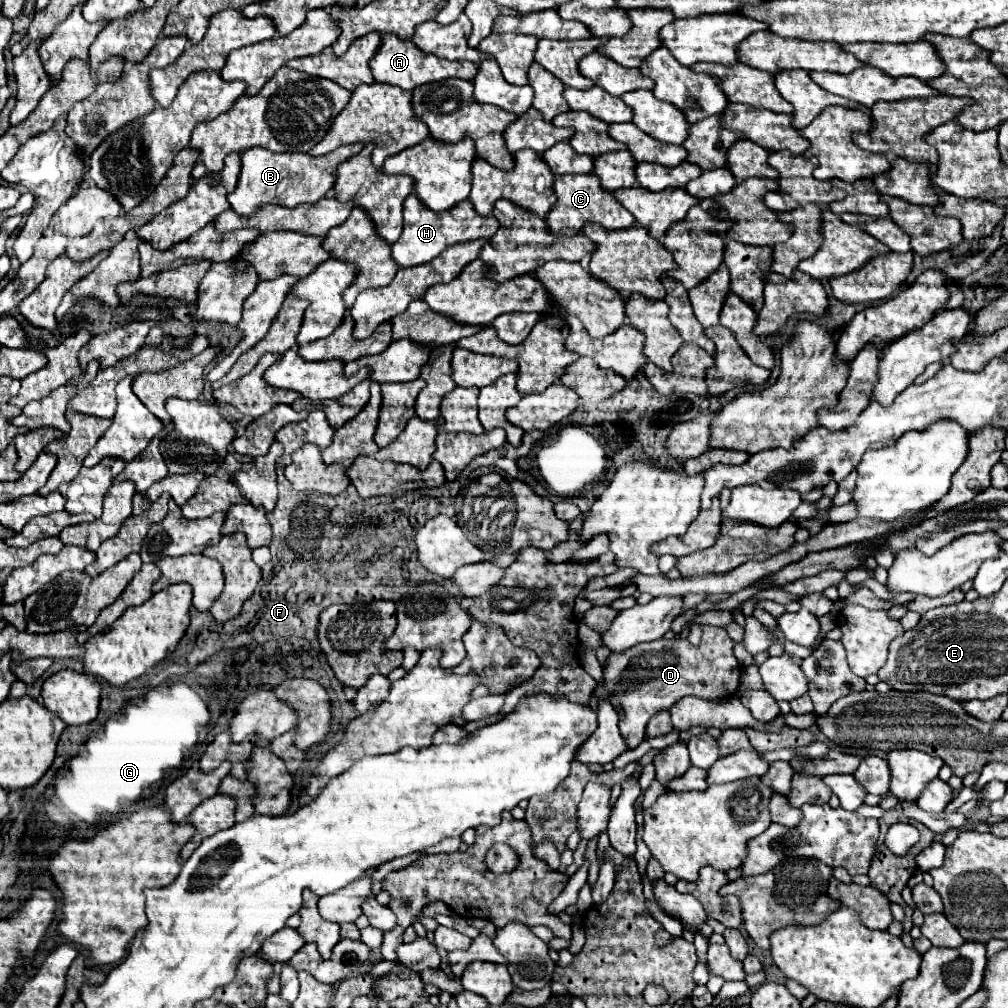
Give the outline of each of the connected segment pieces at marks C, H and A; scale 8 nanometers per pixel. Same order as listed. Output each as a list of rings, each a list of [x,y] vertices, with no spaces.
[[[592,173],[588,175],[558,175],[552,189],[558,195],[558,201],[554,203],[554,207],[548,211],[546,215],[546,223],[552,235],[578,235],[578,231],[582,229],[582,225],[586,221],[594,221],[600,223],[606,229],[624,229],[624,227],[632,227],[634,219],[632,213],[624,207],[620,207],[620,203],[616,203],[616,199],[612,199],[612,193],[604,191],[600,187],[600,183],[596,183],[596,177]]]
[[[408,195],[404,201],[404,229],[400,239],[392,245],[392,259],[398,263],[398,267],[414,267],[414,265],[422,265],[432,261],[436,255],[440,255],[446,247],[456,245],[456,243],[464,243],[464,241],[474,241],[474,239],[482,239],[482,237],[492,237],[498,229],[498,221],[494,217],[482,217],[476,215],[476,211],[472,211],[472,205],[468,205],[466,201],[454,205],[448,211],[428,211],[428,207],[424,207],[416,195]]]
[[[382,35],[382,43],[380,43],[378,51],[370,59],[370,71],[372,71],[376,83],[388,83],[388,85],[396,85],[400,89],[412,91],[418,85],[434,83],[434,81],[442,81],[442,79],[450,79],[450,77],[472,81],[472,75],[476,75],[476,63],[448,61],[448,59],[440,59],[434,55],[424,55],[414,47],[412,41],[396,39],[396,35]]]

